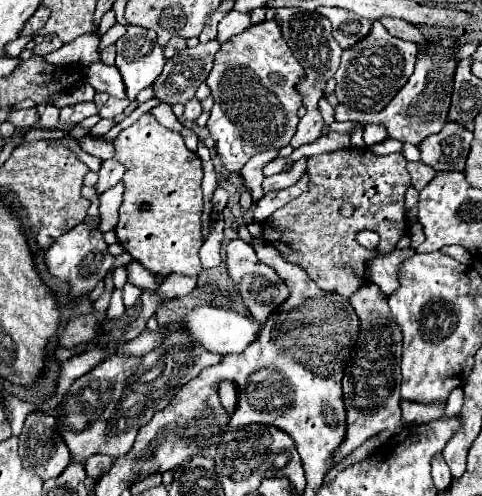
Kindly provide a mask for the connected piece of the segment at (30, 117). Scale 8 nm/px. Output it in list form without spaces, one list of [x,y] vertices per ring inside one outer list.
[[[36,107],[18,109],[18,111],[12,111],[12,113],[8,115],[8,121],[10,121],[18,131],[28,131],[28,129],[36,127],[38,111],[36,111]]]

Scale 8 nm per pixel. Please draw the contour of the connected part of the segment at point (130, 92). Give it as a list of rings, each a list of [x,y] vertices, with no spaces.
[[[126,25],[126,29],[126,35],[116,41],[116,67],[122,73],[128,99],[134,101],[136,95],[150,87],[162,73],[166,57],[156,43],[154,31],[136,25]]]

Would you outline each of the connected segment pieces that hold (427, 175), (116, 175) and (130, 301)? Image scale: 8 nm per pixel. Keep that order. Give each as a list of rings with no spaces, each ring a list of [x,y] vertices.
[[[418,161],[418,163],[408,163],[408,173],[410,173],[410,177],[412,177],[412,185],[414,185],[418,191],[422,189],[422,185],[426,185],[426,183],[436,175],[436,171],[434,171],[430,165],[422,163],[422,161]]]
[[[106,159],[102,161],[100,165],[100,171],[98,171],[98,183],[94,185],[94,191],[98,195],[102,195],[104,191],[108,191],[110,187],[114,187],[124,175],[124,167],[116,161],[116,159]]]
[[[126,283],[124,285],[124,289],[122,289],[122,299],[124,299],[124,305],[126,305],[126,309],[130,309],[130,307],[134,307],[138,301],[140,301],[140,293],[142,293],[142,289],[138,289],[138,287],[134,287],[132,283]]]

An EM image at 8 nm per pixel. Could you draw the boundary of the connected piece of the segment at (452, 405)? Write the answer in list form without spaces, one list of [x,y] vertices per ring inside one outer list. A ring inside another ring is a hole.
[[[456,388],[454,389],[446,404],[446,411],[444,412],[444,415],[442,415],[441,419],[446,419],[448,417],[453,417],[460,414],[462,405],[464,402],[464,393],[462,388]]]

